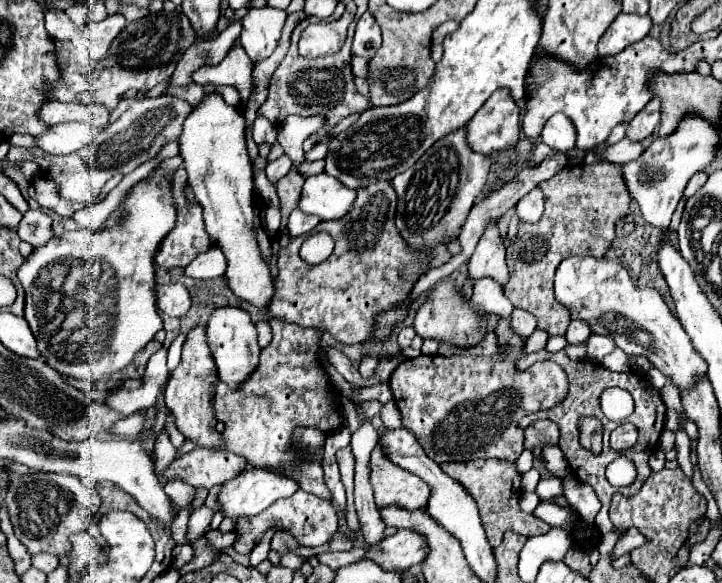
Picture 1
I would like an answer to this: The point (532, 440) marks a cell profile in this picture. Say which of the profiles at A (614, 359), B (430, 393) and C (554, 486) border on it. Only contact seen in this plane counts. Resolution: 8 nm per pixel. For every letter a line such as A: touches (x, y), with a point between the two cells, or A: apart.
A: apart
B: touches (524, 438)
C: apart

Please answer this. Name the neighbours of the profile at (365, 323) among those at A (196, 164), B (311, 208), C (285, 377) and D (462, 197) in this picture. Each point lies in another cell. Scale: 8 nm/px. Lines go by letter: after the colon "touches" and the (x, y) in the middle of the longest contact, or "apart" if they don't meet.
A: touches (273, 293)
B: touches (345, 213)
C: touches (294, 323)
D: touches (403, 238)

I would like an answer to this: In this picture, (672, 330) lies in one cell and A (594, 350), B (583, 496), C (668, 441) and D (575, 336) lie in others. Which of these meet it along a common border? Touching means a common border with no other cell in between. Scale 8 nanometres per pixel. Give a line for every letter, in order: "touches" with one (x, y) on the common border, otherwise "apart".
A: touches (607, 336)
B: apart
C: apart
D: touches (585, 322)

